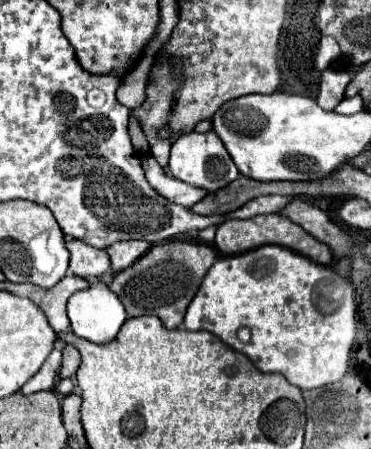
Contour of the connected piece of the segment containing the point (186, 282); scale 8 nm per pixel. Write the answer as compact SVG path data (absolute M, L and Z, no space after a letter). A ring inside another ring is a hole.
M187 241L157 243L133 267L113 275L109 289L125 305L127 317L155 315L163 321L167 329L177 329L183 323L185 309L195 297L203 281L203 275L209 271L215 259L217 259L217 253L207 243L187 243Z

